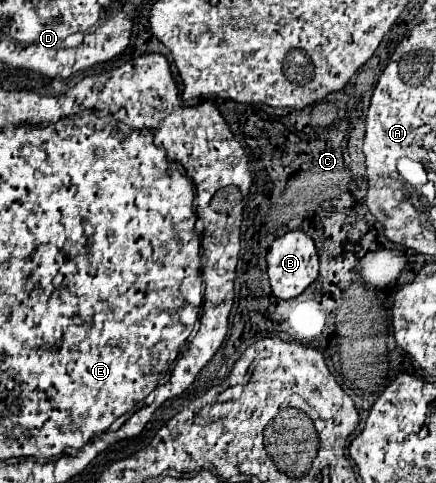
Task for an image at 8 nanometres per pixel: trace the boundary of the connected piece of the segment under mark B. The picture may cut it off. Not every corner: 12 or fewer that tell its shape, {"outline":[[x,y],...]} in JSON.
{"outline":[[302,230],[267,254],[277,298],[299,296],[319,275],[317,248]]}

